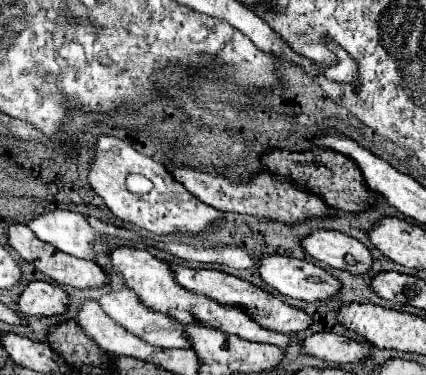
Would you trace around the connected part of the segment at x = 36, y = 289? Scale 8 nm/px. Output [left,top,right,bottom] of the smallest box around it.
[18,281,70,317]

